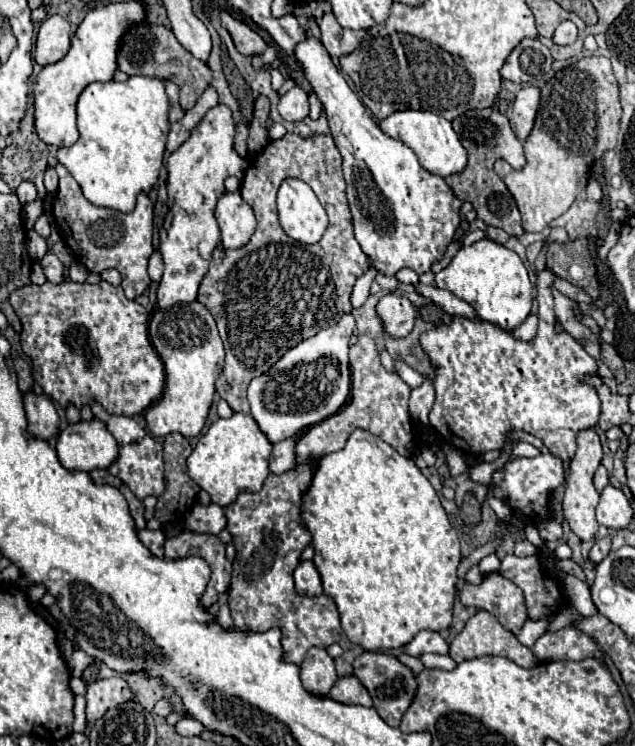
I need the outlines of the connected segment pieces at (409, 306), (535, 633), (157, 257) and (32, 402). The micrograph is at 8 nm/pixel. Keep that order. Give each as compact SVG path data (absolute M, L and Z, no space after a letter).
M396 294L382 296L376 306L376 312L382 318L384 330L392 338L408 336L414 328L414 320L418 316L418 308L406 296L396 296Z
M526 620L524 626L522 626L522 630L520 630L520 634L518 634L518 640L520 640L524 646L532 648L534 642L536 642L544 632L546 632L546 624L544 624L544 622Z
M154 250L152 256L150 256L150 262L148 262L148 276L158 282L162 278L162 270L164 270L164 262L162 262L162 254L160 250Z
M28 392L24 396L24 408L26 408L26 422L28 422L26 430L30 436L40 440L52 440L58 434L60 418L50 398Z

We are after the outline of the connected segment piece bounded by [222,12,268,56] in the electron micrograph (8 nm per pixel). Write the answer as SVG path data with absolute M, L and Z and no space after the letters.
M222 12L222 26L228 28L238 52L250 56L250 54L262 54L268 44L262 40L262 36L258 32L254 32L250 26L246 26L240 20L234 20L228 12Z

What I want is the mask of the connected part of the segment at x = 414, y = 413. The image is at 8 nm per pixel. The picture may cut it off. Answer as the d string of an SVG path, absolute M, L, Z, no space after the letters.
M425 378L422 386L414 388L410 394L408 408L410 408L412 420L420 424L428 424L428 412L432 404L434 404L434 386L432 386L432 380Z

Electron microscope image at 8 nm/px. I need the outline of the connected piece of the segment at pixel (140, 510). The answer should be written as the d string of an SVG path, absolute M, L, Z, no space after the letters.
M122 484L118 490L124 494L124 498L126 498L128 506L130 506L130 516L132 516L132 520L134 520L136 530L138 530L138 532L144 530L144 528L146 528L146 520L144 520L144 506L142 506L142 502L132 494L132 490L130 490L126 484Z

